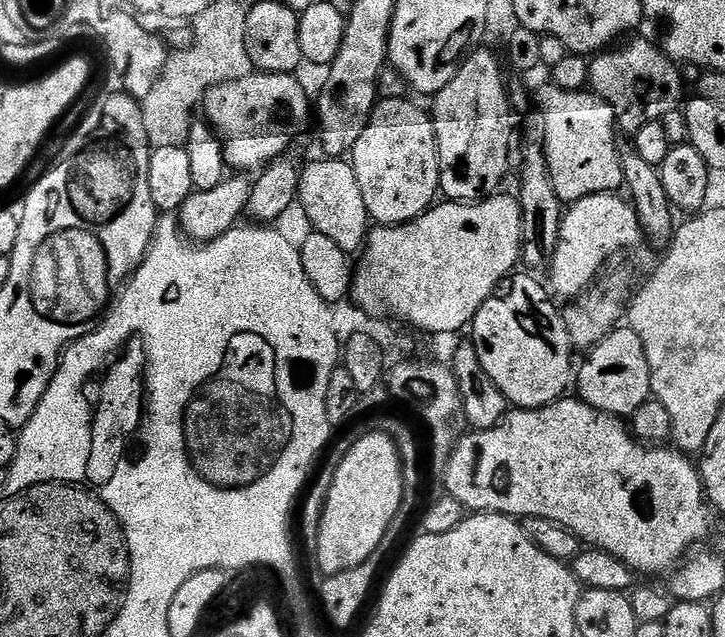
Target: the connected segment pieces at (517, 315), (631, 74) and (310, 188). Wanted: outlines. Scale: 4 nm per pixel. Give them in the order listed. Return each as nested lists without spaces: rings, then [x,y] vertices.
[[[513,275],[503,291],[493,294],[478,310],[470,325],[470,343],[476,347],[482,370],[490,374],[490,382],[502,390],[509,405],[544,408],[561,399],[573,383],[574,345],[549,289],[532,277],[535,275],[520,275]]]
[[[632,40],[629,44],[609,47],[607,50],[593,55],[588,65],[588,84],[591,91],[601,96],[609,104],[616,115],[616,127],[625,137],[635,137],[642,126],[651,120],[664,118],[667,112],[672,112],[681,103],[680,95],[684,92],[684,84],[680,81],[681,69],[677,61],[673,60],[659,43],[651,44],[648,40]]]
[[[321,159],[304,165],[304,173],[300,176],[298,208],[305,212],[303,215],[315,231],[338,242],[346,253],[359,253],[368,238],[370,217],[362,198],[362,189],[358,187],[358,174],[354,174],[351,163]]]

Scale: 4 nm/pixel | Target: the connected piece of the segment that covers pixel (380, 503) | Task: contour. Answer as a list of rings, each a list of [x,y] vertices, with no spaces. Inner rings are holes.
[[[365,431],[366,434],[357,435],[354,446],[350,446],[350,450],[345,456],[339,457],[336,473],[332,476],[332,485],[328,488],[328,497],[324,500],[324,513],[320,516],[320,529],[316,532],[316,564],[321,568],[324,576],[333,576],[334,574],[342,574],[346,570],[350,570],[354,566],[358,566],[362,562],[366,562],[366,558],[370,558],[370,554],[374,554],[374,550],[378,550],[378,542],[382,542],[382,538],[386,538],[386,530],[390,530],[390,522],[394,522],[394,514],[398,514],[400,504],[406,495],[404,491],[404,467],[400,461],[398,450],[394,446],[394,442],[386,434],[381,432]]]

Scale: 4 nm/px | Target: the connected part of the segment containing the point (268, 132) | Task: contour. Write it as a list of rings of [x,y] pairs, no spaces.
[[[260,72],[240,81],[228,81],[214,86],[203,96],[203,119],[212,125],[216,139],[224,147],[224,163],[229,169],[248,174],[251,168],[263,169],[293,147],[292,139],[308,124],[308,92],[286,72]]]

